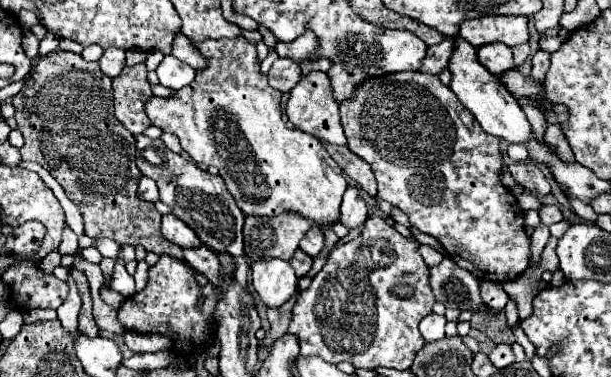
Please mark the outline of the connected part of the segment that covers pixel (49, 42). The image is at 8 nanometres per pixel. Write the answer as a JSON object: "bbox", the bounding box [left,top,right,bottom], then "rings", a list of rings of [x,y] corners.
{"bbox":[33,29,55,65],"rings":[[[47,29],[47,35],[45,35],[45,39],[41,41],[41,49],[39,49],[39,55],[33,59],[33,65],[37,65],[37,61],[43,57],[43,55],[47,55],[47,53],[51,53],[55,49],[55,35]]]}

